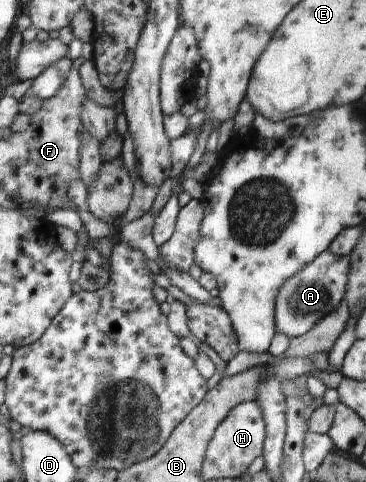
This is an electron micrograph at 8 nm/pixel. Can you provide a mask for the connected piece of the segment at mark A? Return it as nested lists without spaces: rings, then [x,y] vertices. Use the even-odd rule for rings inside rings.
[[[325,250],[304,269],[281,286],[277,298],[277,331],[294,338],[307,333],[344,299],[350,268],[350,255],[338,256]]]

